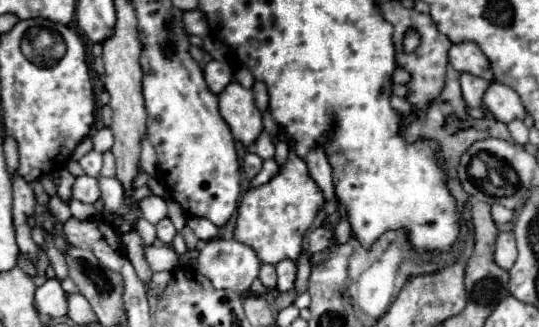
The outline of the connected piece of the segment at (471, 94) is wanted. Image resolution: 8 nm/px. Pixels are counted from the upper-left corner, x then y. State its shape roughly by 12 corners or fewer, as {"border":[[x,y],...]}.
{"border":[[461,74],[463,100],[469,108],[483,104],[489,82]]}

